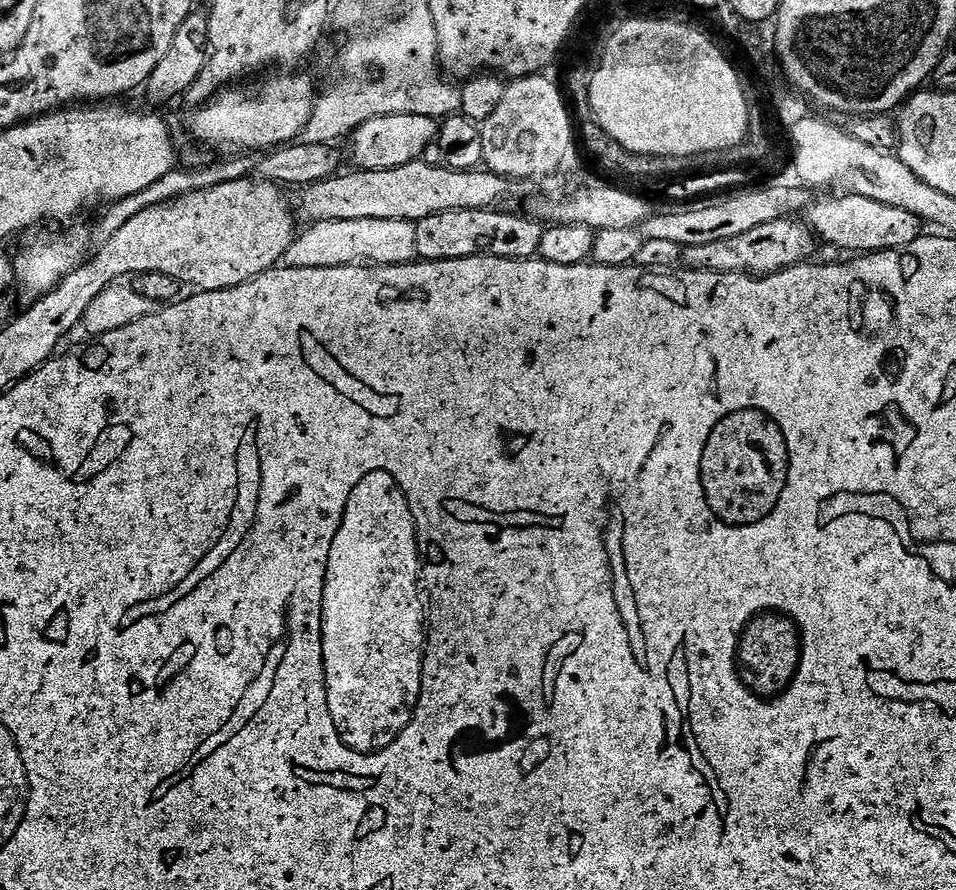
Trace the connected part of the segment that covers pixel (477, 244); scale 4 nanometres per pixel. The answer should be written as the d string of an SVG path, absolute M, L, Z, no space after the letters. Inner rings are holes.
M479 208L478 210L446 210L446 214L430 214L430 218L422 218L415 221L418 230L418 257L420 260L430 262L442 262L443 260L457 260L458 258L474 258L475 256L493 256L494 258L510 258L511 260L530 260L539 253L542 246L542 236L545 225L541 221L527 215L519 216L516 212L504 212L508 210L497 210L495 208Z

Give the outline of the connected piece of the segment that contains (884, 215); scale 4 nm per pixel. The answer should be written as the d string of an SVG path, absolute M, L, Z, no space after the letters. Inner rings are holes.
M828 194L825 200L820 200L820 198L813 199L812 203L808 205L806 209L806 223L813 232L816 233L817 237L821 241L824 240L828 244L833 244L836 248L841 248L842 251L848 252L844 254L867 254L869 252L898 252L903 253L908 247L910 247L914 241L919 240L922 235L922 221L920 217L910 214L910 210L902 210L898 206L886 206L886 202L874 202L874 198L862 198L861 196L854 196L851 194L840 194L844 196L832 196L836 194Z

